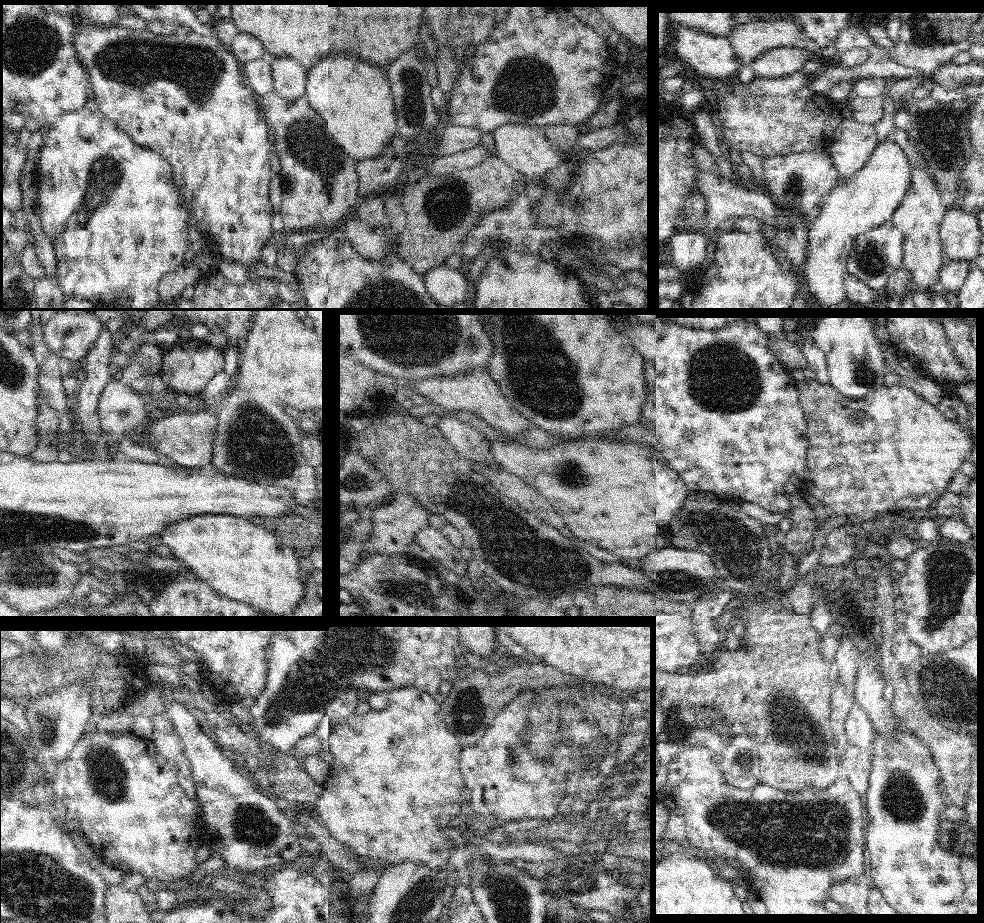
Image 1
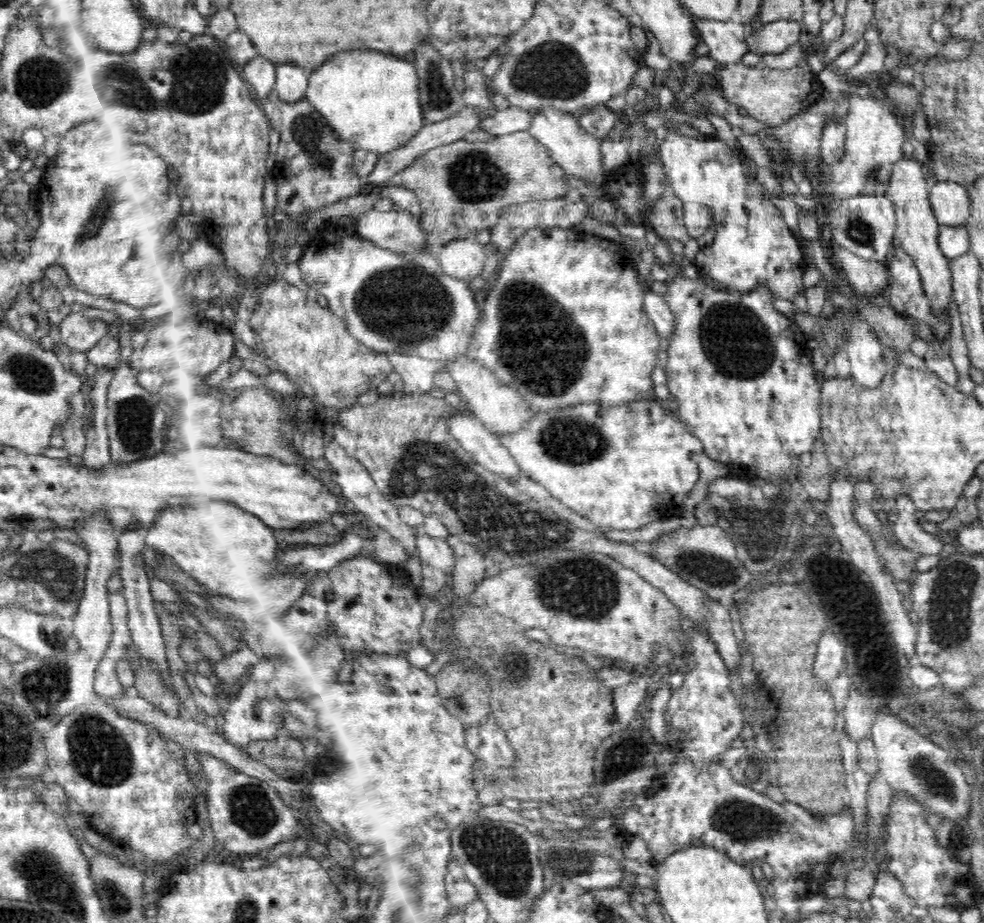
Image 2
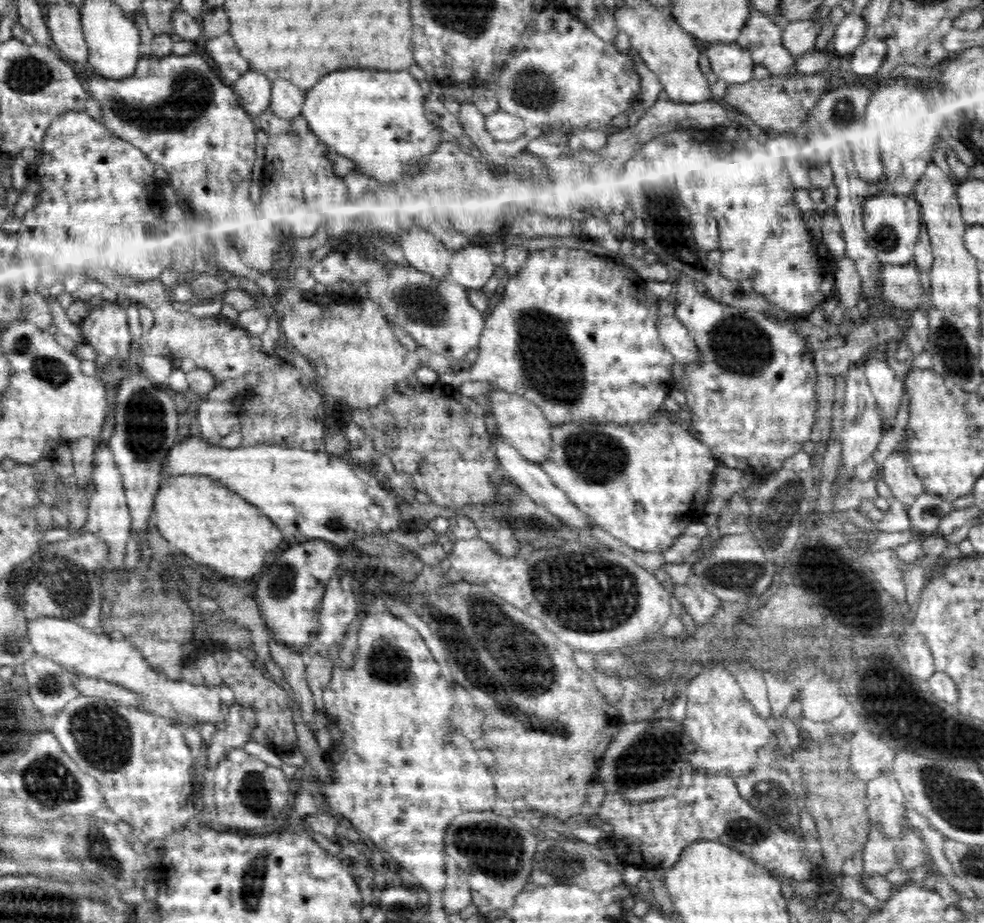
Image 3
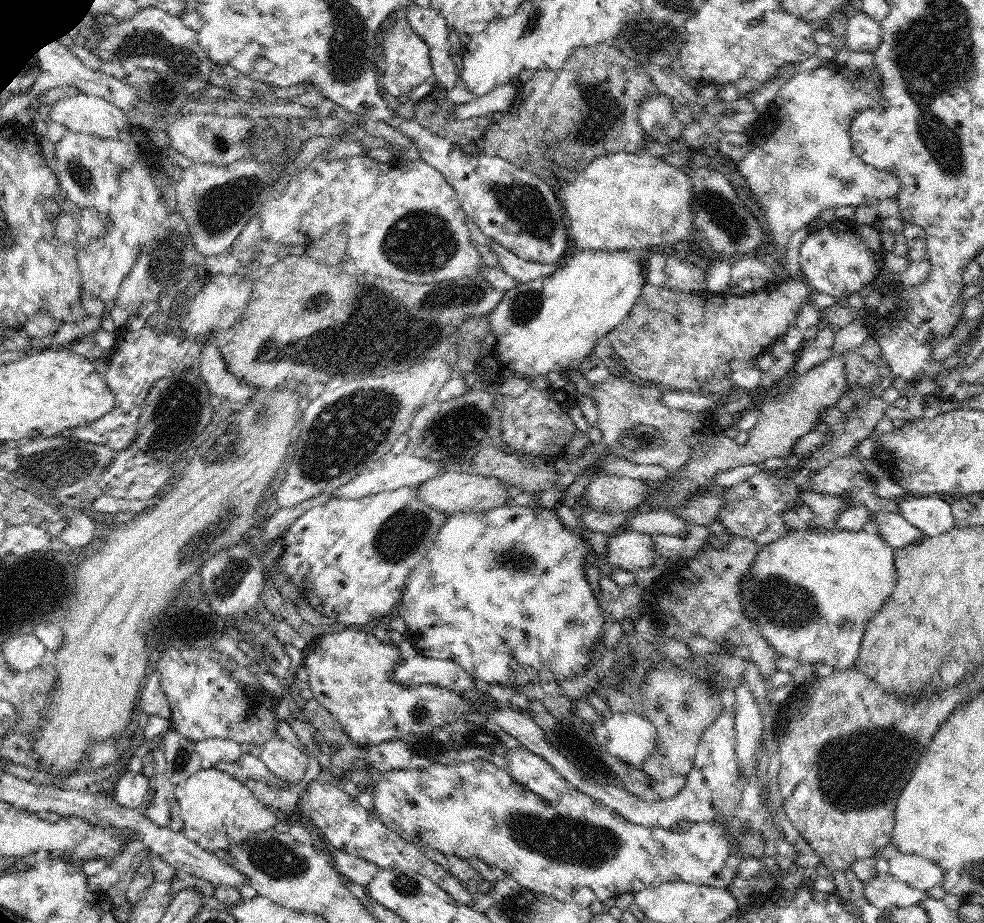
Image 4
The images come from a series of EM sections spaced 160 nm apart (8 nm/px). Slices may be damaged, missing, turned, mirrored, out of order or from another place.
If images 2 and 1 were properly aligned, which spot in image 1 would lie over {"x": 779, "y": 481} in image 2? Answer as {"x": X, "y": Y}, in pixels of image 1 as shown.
{"x": 769, "y": 495}

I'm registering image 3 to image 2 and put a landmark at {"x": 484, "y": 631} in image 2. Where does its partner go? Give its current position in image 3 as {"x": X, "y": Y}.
{"x": 499, "y": 635}

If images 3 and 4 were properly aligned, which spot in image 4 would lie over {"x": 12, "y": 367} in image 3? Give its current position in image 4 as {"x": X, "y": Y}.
{"x": 875, "y": 156}

